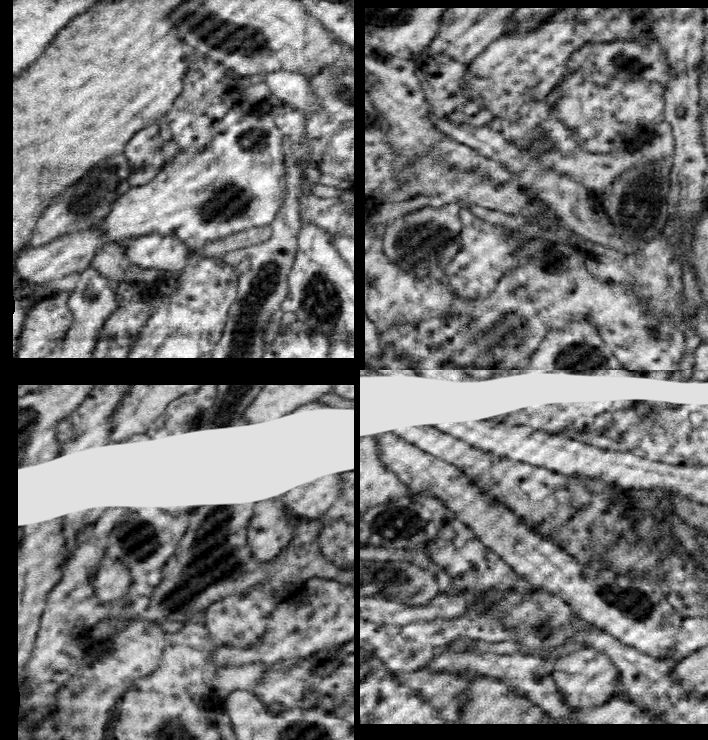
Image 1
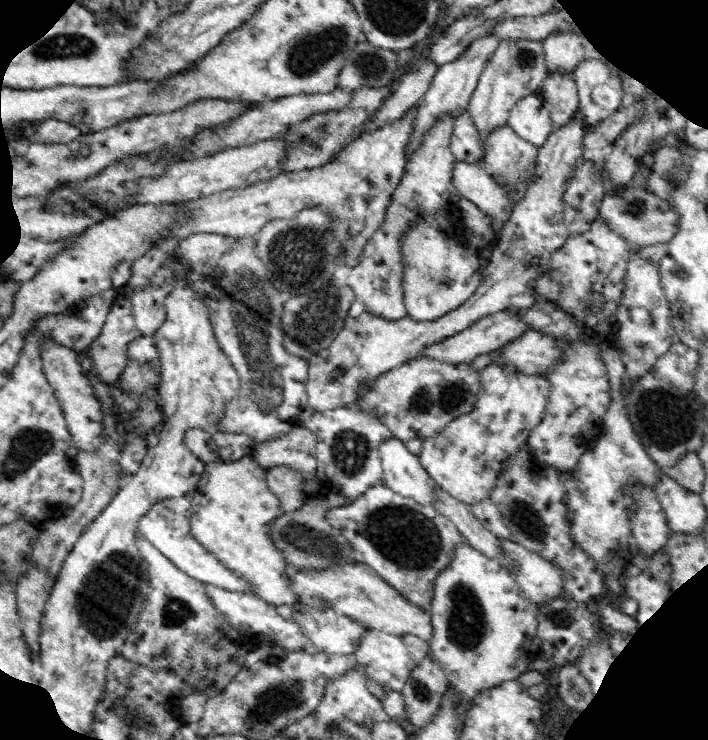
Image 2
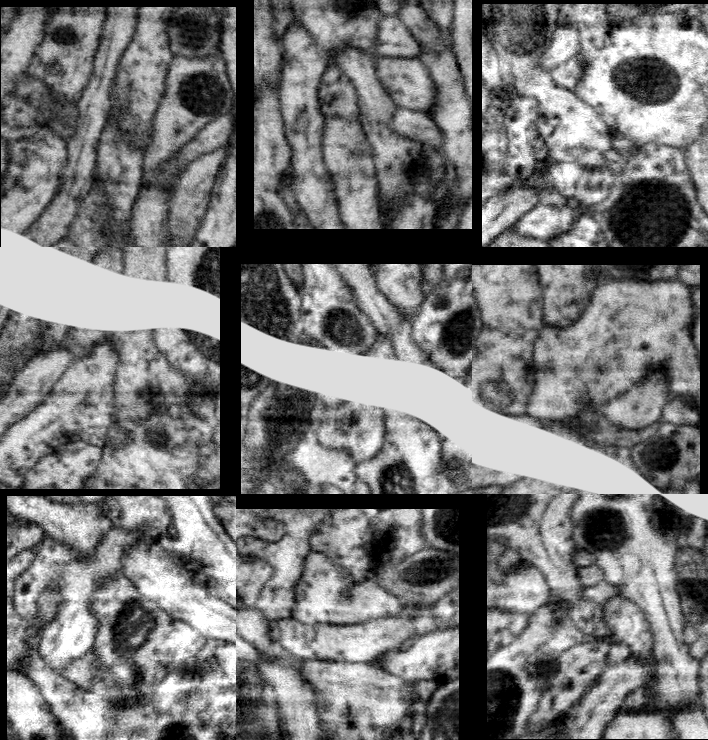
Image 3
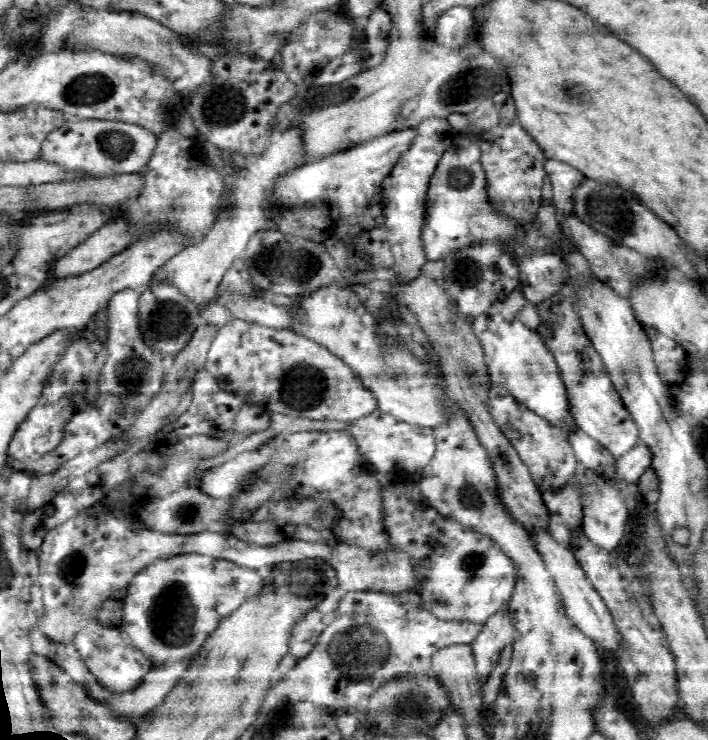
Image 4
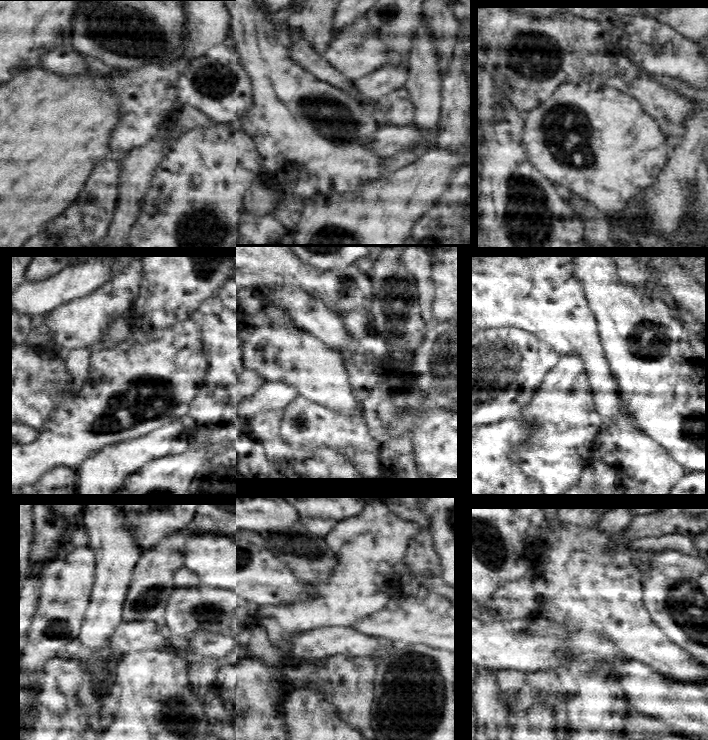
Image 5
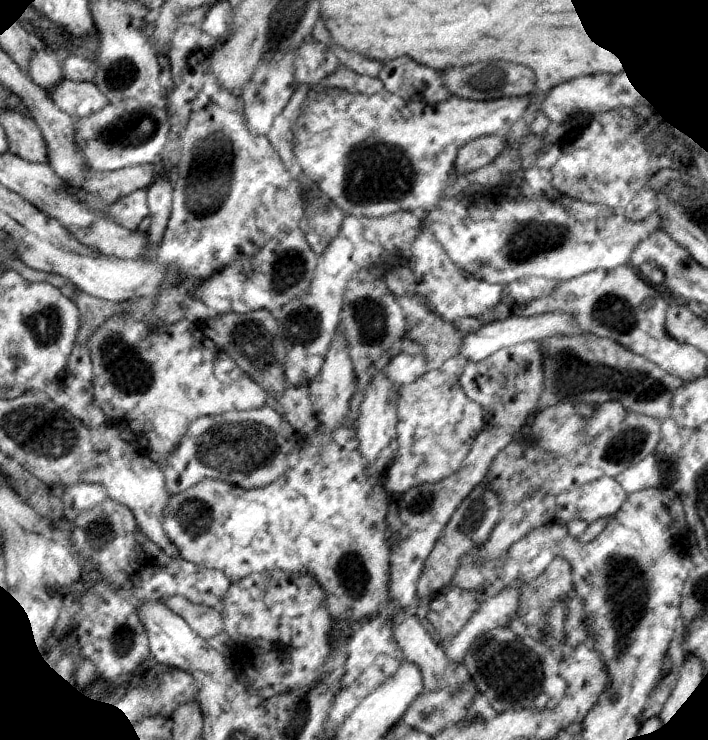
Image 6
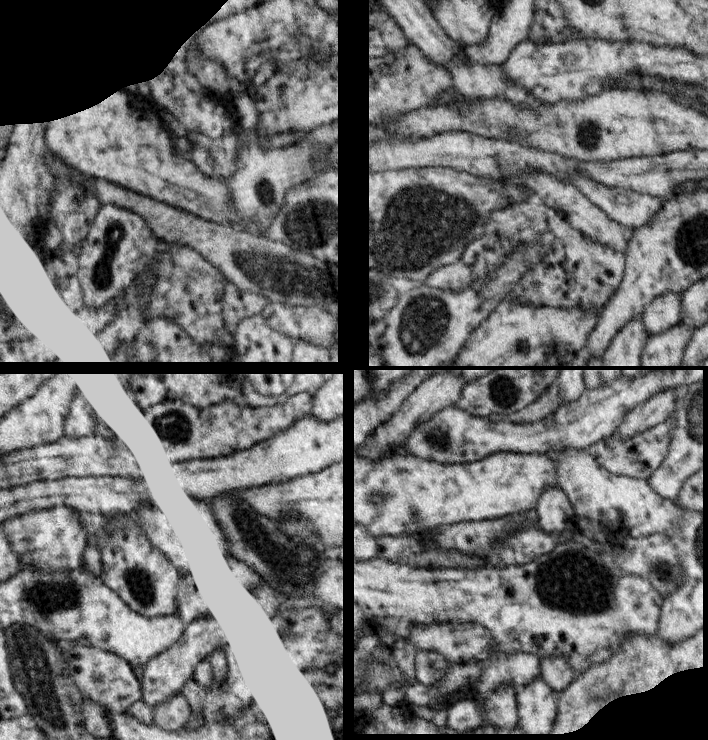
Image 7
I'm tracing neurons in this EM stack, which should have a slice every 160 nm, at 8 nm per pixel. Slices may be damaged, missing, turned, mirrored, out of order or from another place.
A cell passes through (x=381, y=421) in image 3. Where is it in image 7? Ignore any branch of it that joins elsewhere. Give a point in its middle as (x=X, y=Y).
(x=338, y=398)

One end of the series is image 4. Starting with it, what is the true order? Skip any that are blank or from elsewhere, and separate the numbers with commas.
4, 1, 6, 5, 2, 3, 7

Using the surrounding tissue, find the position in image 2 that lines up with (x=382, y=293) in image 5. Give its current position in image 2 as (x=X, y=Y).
(x=353, y=295)

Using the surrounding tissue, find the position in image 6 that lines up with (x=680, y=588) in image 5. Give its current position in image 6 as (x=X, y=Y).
(x=237, y=736)

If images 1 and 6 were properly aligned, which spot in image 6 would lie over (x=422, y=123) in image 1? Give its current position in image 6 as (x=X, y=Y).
(x=161, y=238)

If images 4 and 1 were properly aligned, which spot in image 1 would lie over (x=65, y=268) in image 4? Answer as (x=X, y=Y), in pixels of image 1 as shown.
(x=652, y=265)

